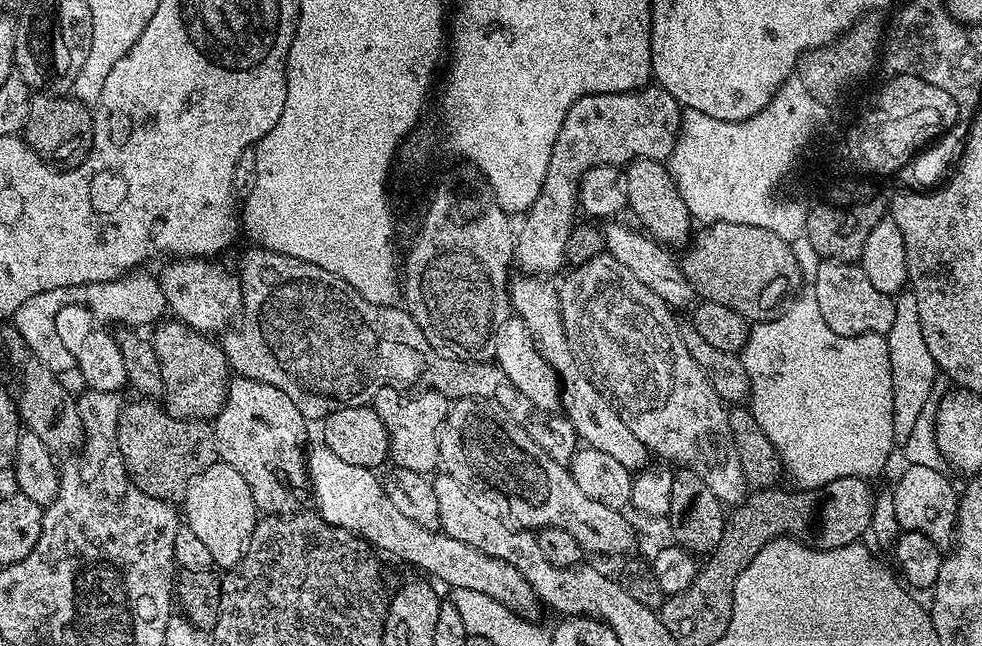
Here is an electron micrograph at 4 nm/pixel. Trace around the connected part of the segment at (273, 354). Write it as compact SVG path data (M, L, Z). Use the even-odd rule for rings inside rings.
M252 246L241 258L240 272L238 271L240 289L244 295L242 315L235 326L223 333L222 347L229 369L237 376L278 386L278 390L282 390L282 394L286 394L290 402L298 406L308 422L323 421L335 408L371 405L378 390L387 387L412 390L419 386L424 390L441 392L453 401L466 398L489 399L502 406L506 415L518 426L522 426L526 434L530 434L530 438L534 438L534 442L542 446L550 458L562 465L571 461L572 454L578 447L578 437L567 416L549 414L536 408L534 402L514 386L497 363L461 358L433 348L426 334L422 334L418 322L414 322L407 310L403 307L387 308L384 304L364 300L363 294L336 272L339 271L322 264L283 256L272 248Z

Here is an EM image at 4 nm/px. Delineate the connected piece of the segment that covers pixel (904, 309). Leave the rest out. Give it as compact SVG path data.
M911 290L895 297L894 323L885 335L890 355L891 390L893 391L893 429L896 444L902 446L910 436L920 410L924 408L932 390L938 369L927 349L918 313L918 300Z

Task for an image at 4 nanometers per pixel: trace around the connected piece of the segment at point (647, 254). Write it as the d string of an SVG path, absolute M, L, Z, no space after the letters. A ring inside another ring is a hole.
M615 222L605 224L608 225L603 225L602 231L607 255L618 258L618 262L622 262L622 266L626 266L626 270L630 270L634 278L638 278L638 282L643 282L650 290L654 290L654 294L658 294L658 298L662 298L662 302L673 310L679 308L688 310L697 303L696 292L687 280L686 274L683 273L677 257L672 257L668 253L671 251L665 245L659 240L653 240L643 231L636 231Z

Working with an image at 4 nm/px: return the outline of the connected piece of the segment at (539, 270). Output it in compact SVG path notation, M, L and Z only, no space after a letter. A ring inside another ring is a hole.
M646 86L635 92L611 92L610 94L583 96L567 111L558 137L551 147L550 161L543 179L542 190L523 217L524 225L519 225L516 234L515 263L521 273L529 276L555 277L560 267L565 267L566 242L570 238L578 217L580 178L596 165L623 167L634 160L667 161L671 157L676 139L680 136L680 117L682 109L665 88Z

